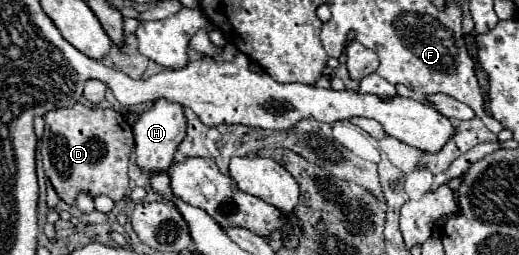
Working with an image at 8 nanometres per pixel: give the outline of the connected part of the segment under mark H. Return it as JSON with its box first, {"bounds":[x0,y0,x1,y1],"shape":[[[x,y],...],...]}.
{"bounds":[132,98,186,172],"shape":[[[158,98],[154,106],[144,112],[138,122],[132,126],[134,130],[134,142],[136,142],[136,162],[142,170],[146,172],[158,172],[158,170],[168,170],[174,162],[174,152],[178,150],[180,142],[186,136],[186,116],[184,108],[176,102],[170,102],[166,98]]]}

